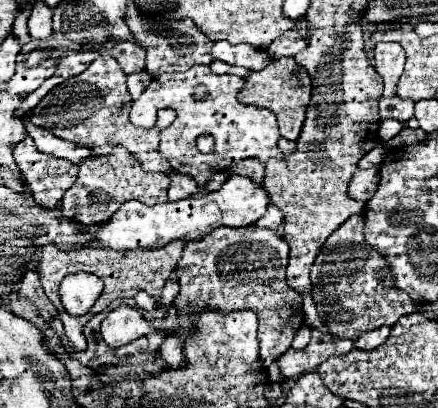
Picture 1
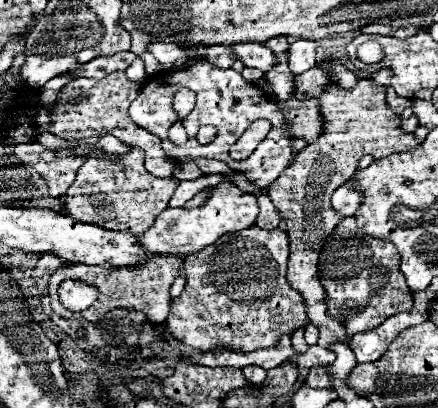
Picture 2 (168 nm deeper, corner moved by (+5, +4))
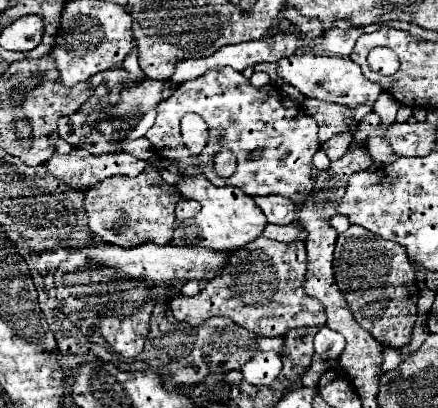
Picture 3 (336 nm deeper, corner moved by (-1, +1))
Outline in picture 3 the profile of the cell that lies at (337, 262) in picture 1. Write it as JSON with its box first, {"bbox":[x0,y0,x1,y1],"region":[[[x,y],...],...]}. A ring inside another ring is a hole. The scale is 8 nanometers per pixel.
{"bbox":[334,225,420,347],"region":[[[350,225],[336,239],[334,279],[354,319],[362,329],[370,331],[374,339],[390,347],[402,347],[410,341],[420,289],[402,245],[376,237],[364,227]]]}

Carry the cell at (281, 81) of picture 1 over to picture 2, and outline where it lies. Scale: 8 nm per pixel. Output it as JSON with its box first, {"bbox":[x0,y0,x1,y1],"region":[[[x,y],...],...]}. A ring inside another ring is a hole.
{"bbox":[276,98,324,142],"region":[[[292,98],[288,100],[288,104],[276,102],[276,106],[284,108],[284,116],[288,116],[290,132],[294,138],[314,142],[324,132],[320,104],[314,98],[308,98],[308,100]]]}

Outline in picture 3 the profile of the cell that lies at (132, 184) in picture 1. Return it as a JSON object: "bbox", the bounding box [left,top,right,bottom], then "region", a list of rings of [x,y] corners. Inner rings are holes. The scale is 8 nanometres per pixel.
{"bbox":[84,159,182,247],"region":[[[148,159],[146,171],[142,171],[142,175],[138,177],[112,175],[86,189],[84,209],[88,215],[90,231],[94,235],[98,235],[106,243],[120,247],[134,247],[148,241],[156,245],[170,243],[172,231],[176,227],[174,209],[182,195],[176,187],[162,181],[156,171],[156,165],[158,159]]]}

